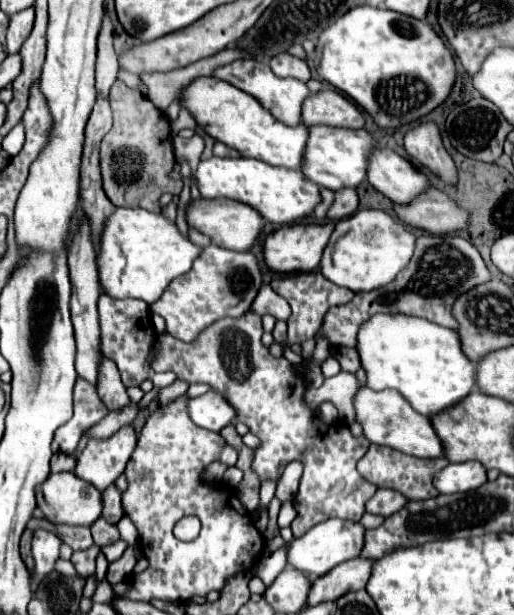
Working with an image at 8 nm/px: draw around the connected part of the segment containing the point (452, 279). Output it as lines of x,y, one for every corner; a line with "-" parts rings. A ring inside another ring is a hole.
419,236
417,238
417,248
415,248
415,254
409,262
409,266
399,272
399,276
383,286
383,288
377,288
377,290
371,290
371,292
361,292
361,294
355,294
355,298
343,306
335,306
327,312
325,316
325,322
321,326
321,330
317,332
317,338
327,338
331,346
349,346
349,348
355,348
357,346
357,332
359,332
359,326
369,320
375,312
385,312
385,314
407,314
407,316
419,316
419,318
427,318
439,326
445,326
445,328
451,328
451,330
457,330
457,320
455,316
451,314
451,308
455,304
455,300
463,294
463,292
469,292
471,288
483,284
491,280
491,272
487,268
487,264
483,262
481,254
477,252
477,248
467,242
465,238
461,236

